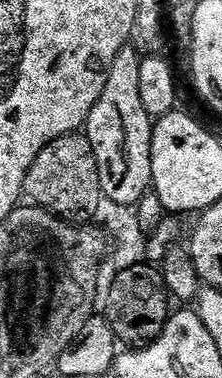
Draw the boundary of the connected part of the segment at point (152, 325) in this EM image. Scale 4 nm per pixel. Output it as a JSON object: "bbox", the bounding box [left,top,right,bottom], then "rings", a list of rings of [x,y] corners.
{"bbox":[104,263,172,347],"rings":[[[141,263],[118,271],[106,294],[104,316],[122,343],[130,341],[126,343],[141,347],[153,341],[166,326],[166,319],[172,312],[172,297],[167,292],[165,279],[153,264]]]}

